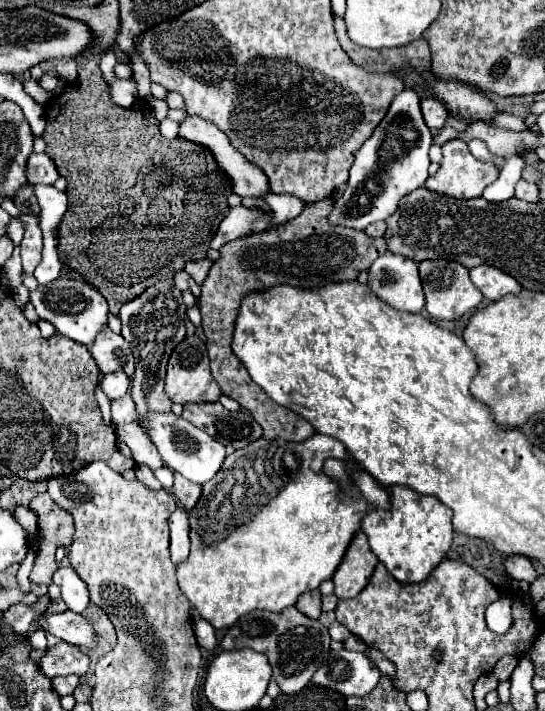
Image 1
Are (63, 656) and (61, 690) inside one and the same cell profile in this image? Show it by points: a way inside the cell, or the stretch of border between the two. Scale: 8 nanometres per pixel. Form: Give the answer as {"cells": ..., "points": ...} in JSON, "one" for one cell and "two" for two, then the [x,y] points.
{"cells":"two","points":[[51,679],[54,679],[56,676],[69,675],[78,675],[79,677],[83,678]]}

